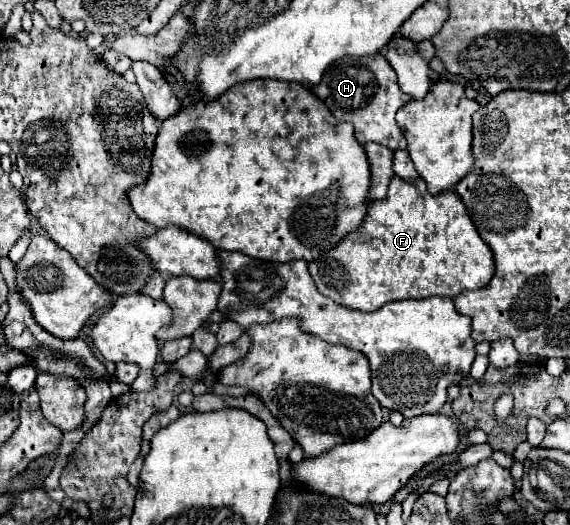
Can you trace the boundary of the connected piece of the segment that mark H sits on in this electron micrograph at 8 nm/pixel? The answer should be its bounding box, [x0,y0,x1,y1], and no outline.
[311,54,409,150]

